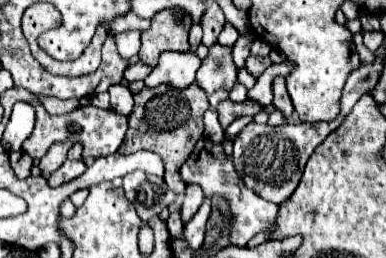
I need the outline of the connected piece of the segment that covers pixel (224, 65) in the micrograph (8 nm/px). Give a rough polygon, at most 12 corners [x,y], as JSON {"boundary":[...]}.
{"boundary":[[214,43],[196,83],[212,95],[236,85],[232,47]]}

